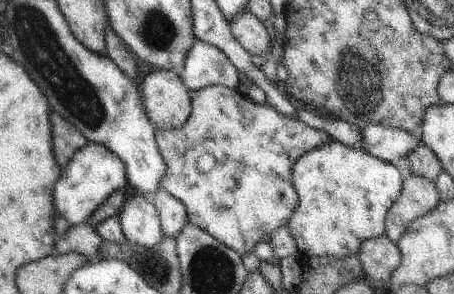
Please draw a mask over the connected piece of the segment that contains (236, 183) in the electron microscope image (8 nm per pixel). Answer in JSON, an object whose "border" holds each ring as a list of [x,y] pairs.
{"border":[[[205,86],[190,90],[190,98],[192,110],[184,124],[156,131],[155,141],[166,165],[160,185],[186,205],[189,222],[208,231],[241,256],[254,252],[257,243],[268,242],[273,231],[289,221],[300,202],[292,182],[295,162],[308,151],[333,139],[325,130],[280,115],[272,106],[256,105],[242,88]]]}

